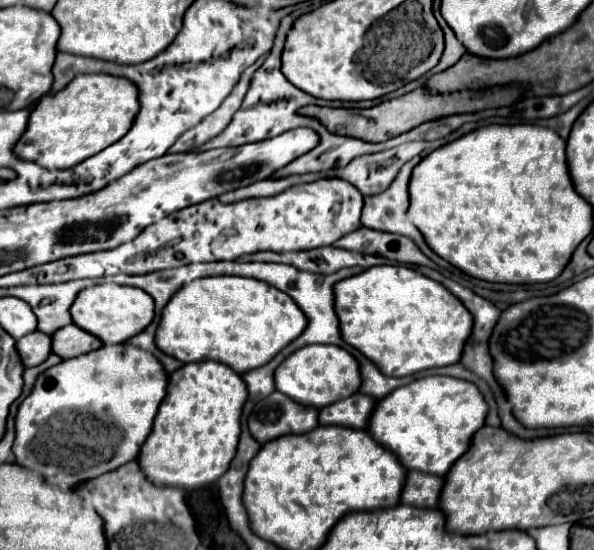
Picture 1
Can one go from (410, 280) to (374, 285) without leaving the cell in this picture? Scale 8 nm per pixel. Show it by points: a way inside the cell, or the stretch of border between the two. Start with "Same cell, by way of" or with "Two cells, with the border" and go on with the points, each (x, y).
Same cell, by way of (395, 292)

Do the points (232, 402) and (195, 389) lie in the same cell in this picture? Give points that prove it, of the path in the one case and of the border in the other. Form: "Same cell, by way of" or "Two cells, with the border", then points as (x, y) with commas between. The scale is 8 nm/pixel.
Same cell, by way of (230, 408), (221, 399)

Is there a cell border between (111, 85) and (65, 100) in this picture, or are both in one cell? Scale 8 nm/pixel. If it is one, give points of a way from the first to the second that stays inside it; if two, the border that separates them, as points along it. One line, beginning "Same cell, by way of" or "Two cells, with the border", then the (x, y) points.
Same cell, by way of (91, 78), (69, 96)

